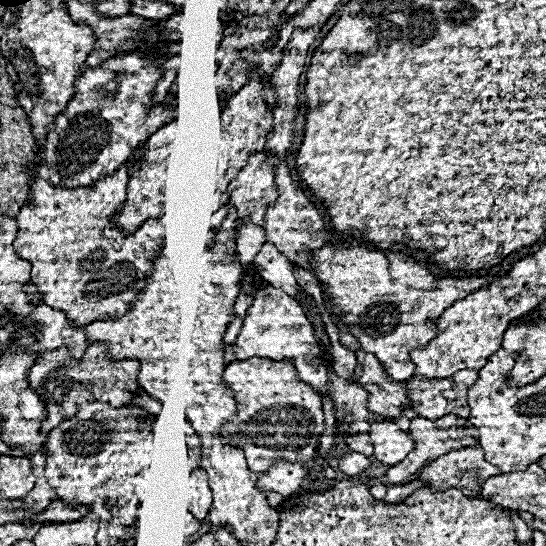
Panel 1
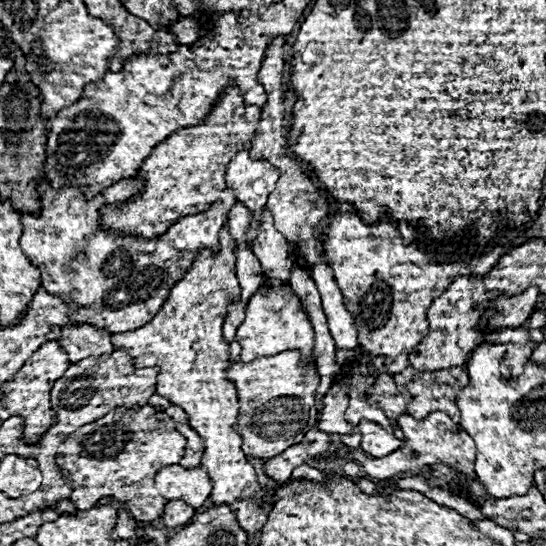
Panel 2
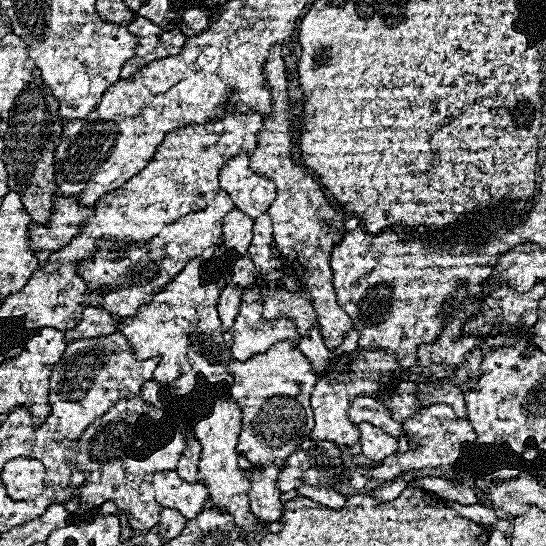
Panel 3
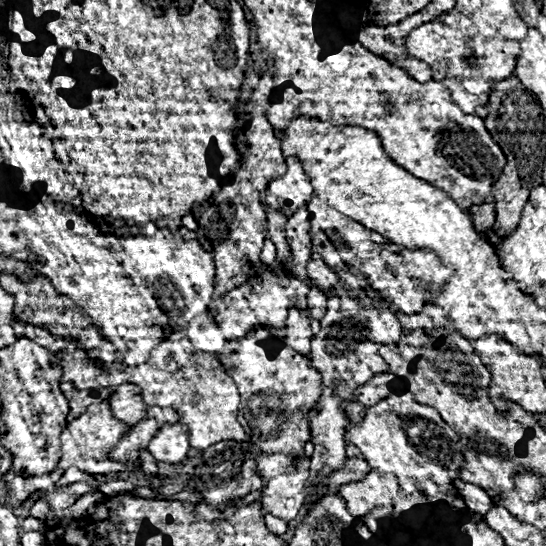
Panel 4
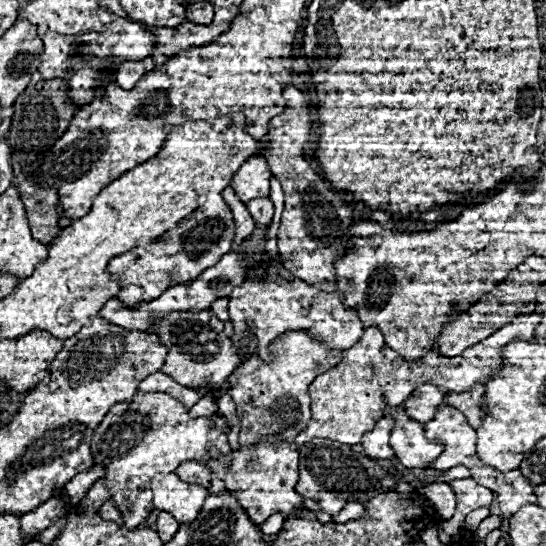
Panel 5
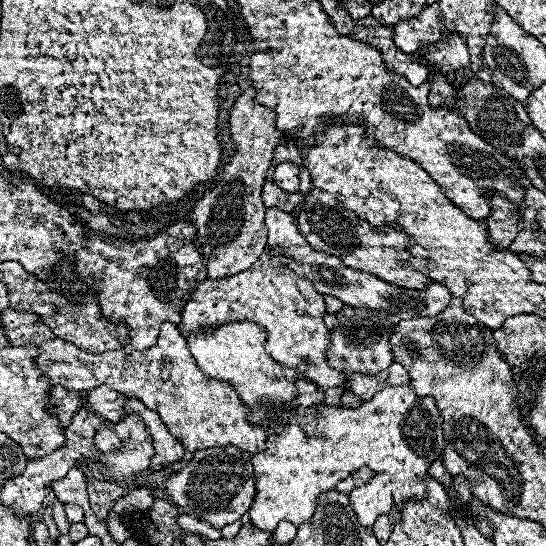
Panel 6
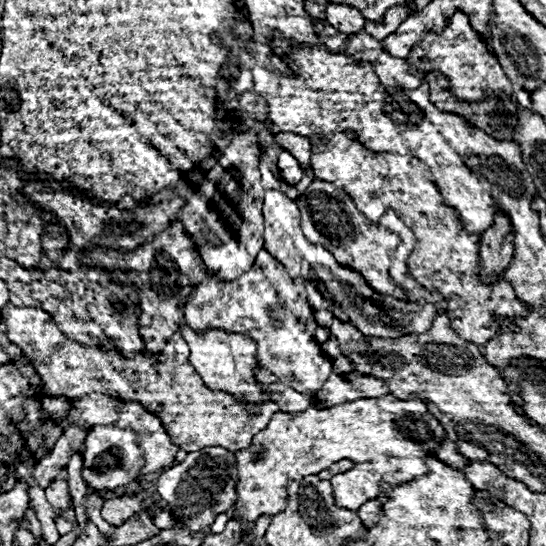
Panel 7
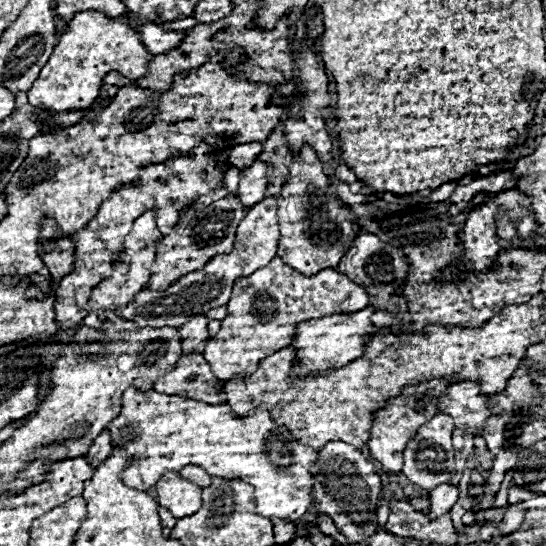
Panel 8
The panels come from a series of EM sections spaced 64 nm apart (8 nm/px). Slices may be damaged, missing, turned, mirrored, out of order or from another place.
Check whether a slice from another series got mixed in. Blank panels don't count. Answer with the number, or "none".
none

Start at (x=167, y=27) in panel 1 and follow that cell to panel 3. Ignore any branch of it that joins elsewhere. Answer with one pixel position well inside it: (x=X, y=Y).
(x=196, y=19)

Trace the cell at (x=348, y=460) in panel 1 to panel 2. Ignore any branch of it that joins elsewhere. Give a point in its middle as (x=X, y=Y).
(x=440, y=440)

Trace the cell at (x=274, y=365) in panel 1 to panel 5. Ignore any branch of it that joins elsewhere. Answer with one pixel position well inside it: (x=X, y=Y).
(x=261, y=391)

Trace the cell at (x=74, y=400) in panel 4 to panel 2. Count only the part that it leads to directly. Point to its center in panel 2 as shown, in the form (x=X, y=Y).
(x=425, y=398)

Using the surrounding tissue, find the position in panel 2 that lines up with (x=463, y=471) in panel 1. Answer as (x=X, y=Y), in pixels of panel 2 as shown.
(x=457, y=485)

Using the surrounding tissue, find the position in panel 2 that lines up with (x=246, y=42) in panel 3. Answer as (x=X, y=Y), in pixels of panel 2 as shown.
(x=246, y=48)

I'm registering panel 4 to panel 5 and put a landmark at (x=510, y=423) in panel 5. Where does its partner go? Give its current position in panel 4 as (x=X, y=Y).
(x=26, y=423)

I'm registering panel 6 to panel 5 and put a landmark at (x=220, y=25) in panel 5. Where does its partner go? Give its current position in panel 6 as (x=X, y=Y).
(x=344, y=19)

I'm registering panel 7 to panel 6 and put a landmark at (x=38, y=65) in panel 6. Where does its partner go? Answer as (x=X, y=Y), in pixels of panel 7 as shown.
(x=42, y=63)

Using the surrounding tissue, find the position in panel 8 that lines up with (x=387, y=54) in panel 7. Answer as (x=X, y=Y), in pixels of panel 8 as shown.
(x=165, y=50)

